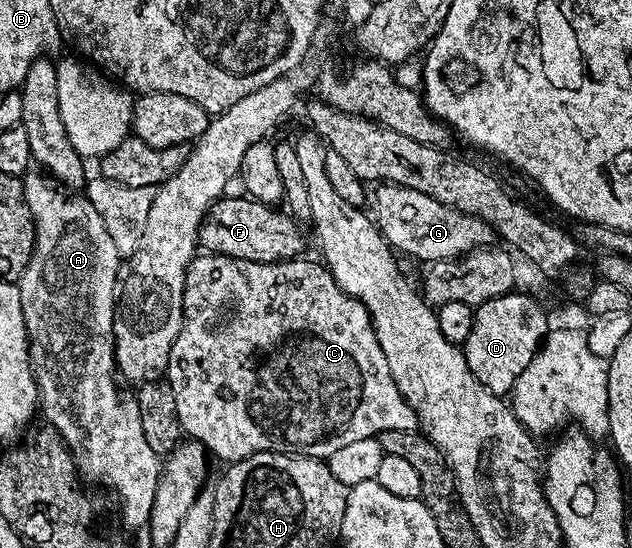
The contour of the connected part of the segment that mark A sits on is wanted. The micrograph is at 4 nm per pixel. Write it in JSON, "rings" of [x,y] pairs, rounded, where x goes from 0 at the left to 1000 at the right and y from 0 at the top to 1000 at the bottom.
{"rings":[[[47,314],[35,325],[38,343],[38,365],[44,365],[47,389],[54,401],[54,458],[44,474],[44,489],[38,489],[35,505],[28,509],[25,520],[32,533],[32,562],[38,577],[38,599],[41,617],[47,624],[47,668],[54,673],[54,692],[60,703],[60,739],[63,755],[82,781],[95,788],[98,801],[104,805],[104,816],[111,821],[111,830],[117,834],[117,850],[125,867],[150,872],[155,880],[163,880],[168,887],[176,887],[187,900],[187,916],[193,922],[193,953],[199,960],[229,962],[237,949],[241,920],[247,912],[247,891],[250,889],[250,867],[256,861],[258,845],[247,825],[241,825],[234,801],[228,797],[228,779],[222,776],[222,745],[210,724],[198,726],[187,714],[188,692],[184,688],[184,670],[180,666],[180,520],[190,473],[184,460],[184,445],[177,445],[177,431],[171,431],[171,416],[165,416],[165,401],[158,401],[158,387],[128,352],[112,350],[100,343],[84,325],[71,316]]]}

